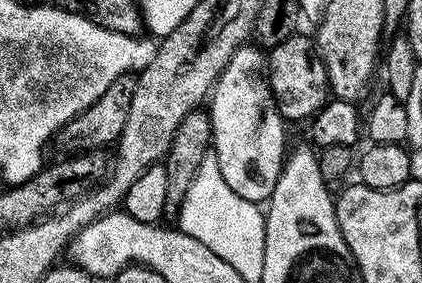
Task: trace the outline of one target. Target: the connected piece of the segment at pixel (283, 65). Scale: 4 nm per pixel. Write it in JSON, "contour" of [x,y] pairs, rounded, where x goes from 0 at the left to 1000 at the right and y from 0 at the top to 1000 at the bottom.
{"contour":[[[699,120],[642,166],[633,201],[633,272],[659,389],[675,428],[737,420],[780,357],[775,254],[754,191],[751,159],[737,131],[732,138]]]}

